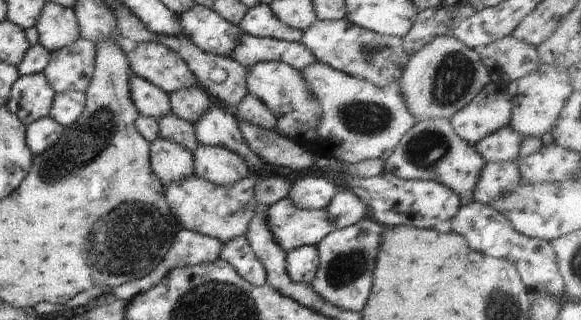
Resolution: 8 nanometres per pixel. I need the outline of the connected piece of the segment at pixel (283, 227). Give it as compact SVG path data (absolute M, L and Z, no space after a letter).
M289 196L265 209L269 230L286 253L303 246L316 246L335 230L335 222L326 209L297 208Z

